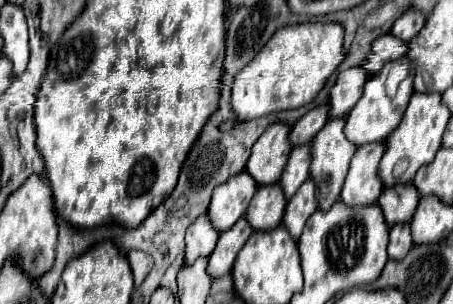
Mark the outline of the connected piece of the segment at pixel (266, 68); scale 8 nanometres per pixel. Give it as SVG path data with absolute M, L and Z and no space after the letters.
M301 23L281 27L257 57L235 75L231 109L239 121L251 121L269 113L307 105L317 97L343 59L343 27L339 23Z

